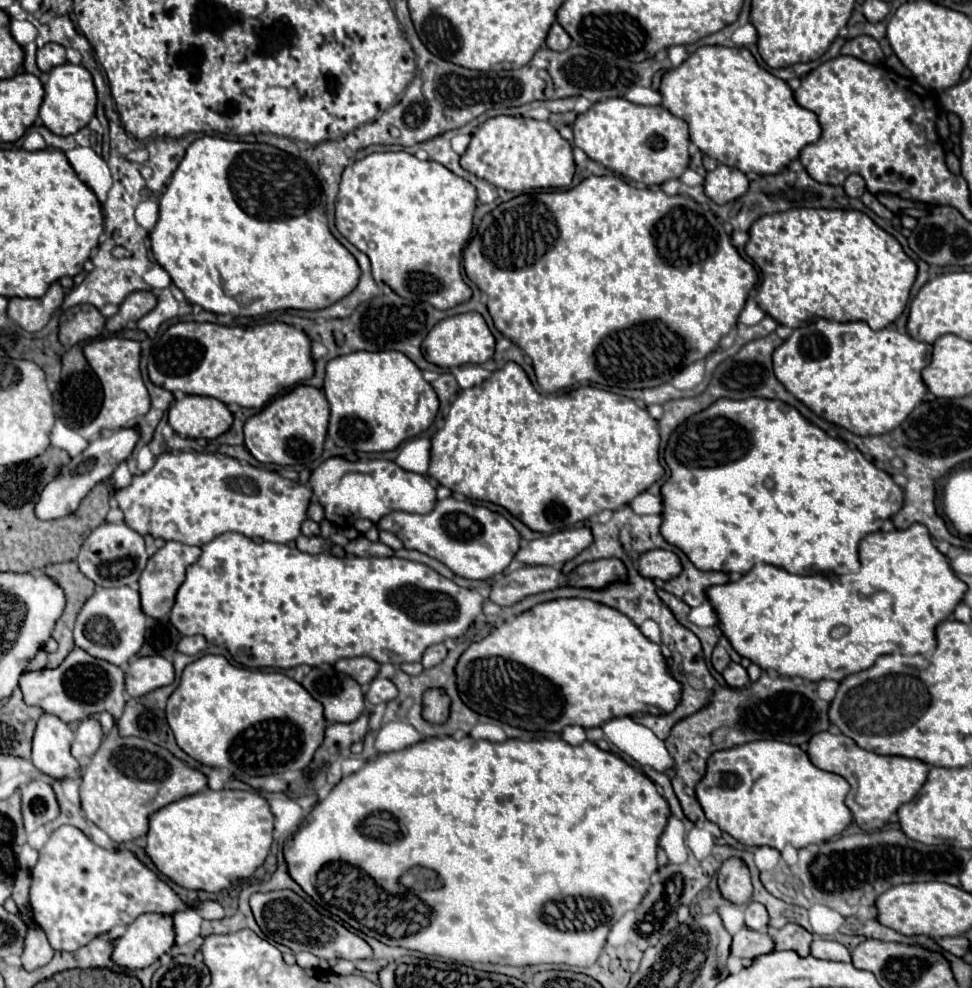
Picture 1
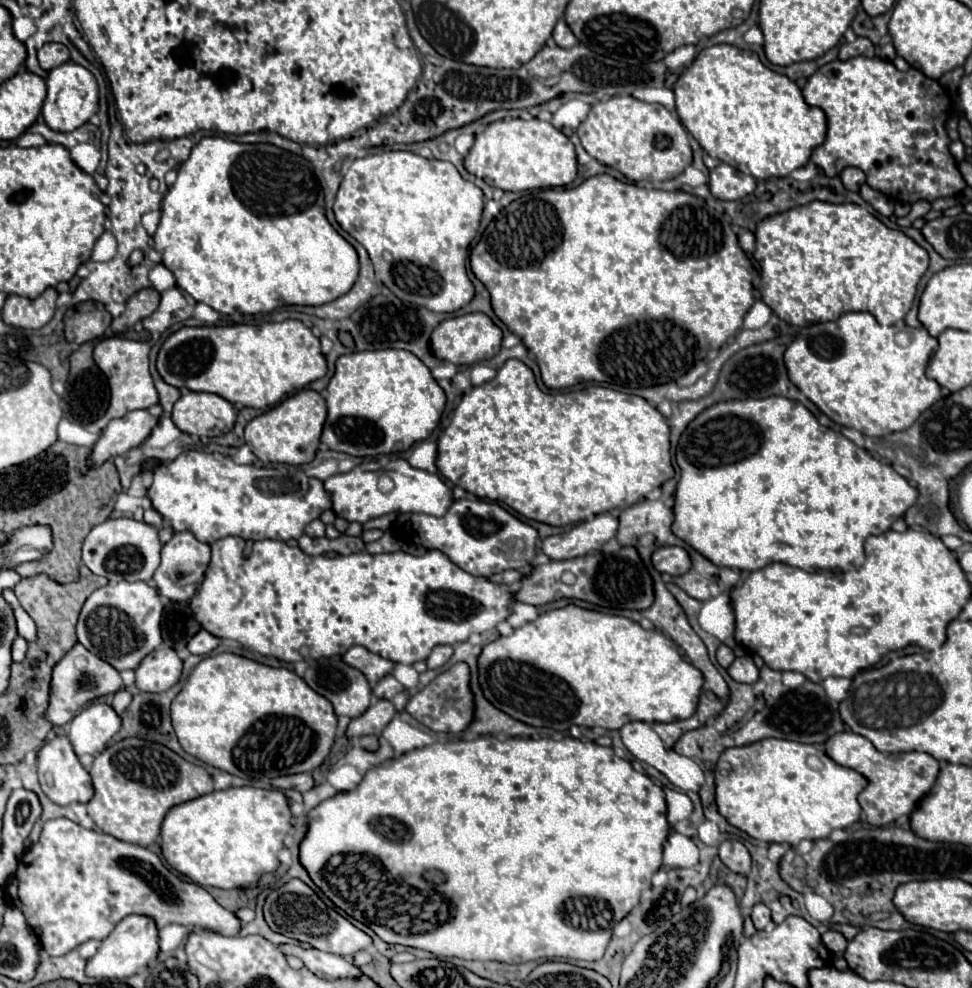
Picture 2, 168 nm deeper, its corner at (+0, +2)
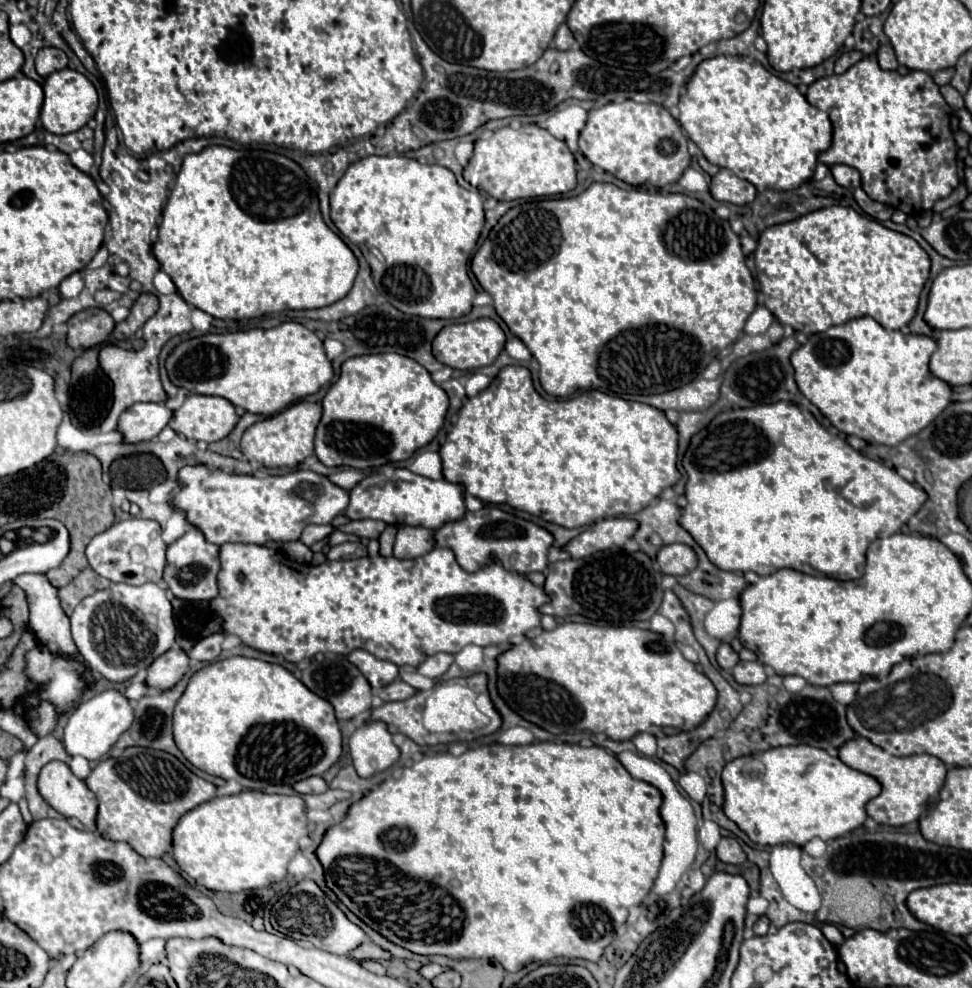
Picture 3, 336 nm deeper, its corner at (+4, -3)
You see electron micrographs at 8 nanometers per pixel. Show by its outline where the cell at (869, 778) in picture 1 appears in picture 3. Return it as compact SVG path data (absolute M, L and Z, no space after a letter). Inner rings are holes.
M854 737L854 739L846 741L838 749L838 757L840 757L840 761L844 761L844 765L848 765L856 771L862 771L866 775L872 775L882 785L882 793L866 803L866 813L876 823L890 825L890 827L900 827L900 825L916 821L922 815L922 811L926 809L926 805L930 805L938 797L940 787L946 779L946 771L948 771L948 767L932 755L894 757L894 755L886 753L884 749L872 745L864 737Z

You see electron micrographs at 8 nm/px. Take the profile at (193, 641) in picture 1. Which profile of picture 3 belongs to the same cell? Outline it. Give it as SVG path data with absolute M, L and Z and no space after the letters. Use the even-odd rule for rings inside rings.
M214 633L212 637L204 637L190 649L188 657L196 659L196 661L214 661L220 655L222 641L224 641L222 633Z

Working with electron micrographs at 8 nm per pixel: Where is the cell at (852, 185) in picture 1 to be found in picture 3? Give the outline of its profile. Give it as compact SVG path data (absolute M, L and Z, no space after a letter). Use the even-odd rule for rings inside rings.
M834 165L834 167L832 167L832 175L834 175L834 181L836 181L840 187L846 187L846 189L856 189L856 187L860 187L860 173L858 173L854 167Z

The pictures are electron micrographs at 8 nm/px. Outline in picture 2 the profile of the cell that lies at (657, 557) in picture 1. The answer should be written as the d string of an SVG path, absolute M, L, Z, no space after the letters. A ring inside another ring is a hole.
M662 546L652 554L652 564L658 572L666 572L670 576L680 576L690 570L692 562L684 548L680 546Z

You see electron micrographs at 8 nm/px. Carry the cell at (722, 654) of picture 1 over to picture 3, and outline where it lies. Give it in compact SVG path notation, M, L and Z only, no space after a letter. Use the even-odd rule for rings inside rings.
M722 643L716 653L716 661L722 669L732 669L738 663L738 653L732 651L732 647L728 643Z

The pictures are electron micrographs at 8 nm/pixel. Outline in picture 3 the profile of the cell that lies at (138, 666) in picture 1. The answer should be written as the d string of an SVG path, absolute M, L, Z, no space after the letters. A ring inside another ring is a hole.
M180 647L168 649L168 653L160 655L150 667L146 675L146 685L158 691L172 689L188 669L188 655Z

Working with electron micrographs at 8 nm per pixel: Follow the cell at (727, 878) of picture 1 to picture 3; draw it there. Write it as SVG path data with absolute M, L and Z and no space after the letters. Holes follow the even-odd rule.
M732 837L720 839L720 843L716 847L716 855L722 863L730 863L730 865L742 865L746 861L746 853L738 845L738 841Z

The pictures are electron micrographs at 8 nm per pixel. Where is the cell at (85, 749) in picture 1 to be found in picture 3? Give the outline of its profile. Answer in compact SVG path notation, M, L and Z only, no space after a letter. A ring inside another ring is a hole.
M108 689L108 691L98 693L96 697L80 703L72 711L72 715L68 717L68 723L64 727L62 743L70 755L82 755L90 761L98 761L110 751L110 747L130 727L132 721L134 721L134 711L130 707L130 701L122 693Z

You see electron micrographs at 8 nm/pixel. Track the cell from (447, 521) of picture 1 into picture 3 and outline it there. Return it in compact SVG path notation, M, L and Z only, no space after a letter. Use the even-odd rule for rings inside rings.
M486 505L480 511L468 511L460 521L444 523L434 531L434 541L440 547L448 545L448 549L456 553L458 565L462 569L468 569L468 573L474 573L476 569L480 569L480 565L488 565L488 561L500 561L506 569L512 569L516 573L532 573L546 569L548 547L554 539L542 527L506 513L494 505Z

